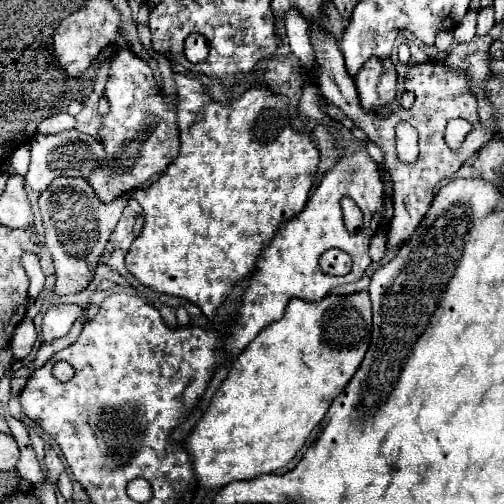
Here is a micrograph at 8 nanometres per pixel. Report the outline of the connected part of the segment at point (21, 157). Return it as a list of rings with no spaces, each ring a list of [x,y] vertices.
[[[22,144],[10,158],[10,170],[14,176],[26,176],[30,166],[30,144]]]

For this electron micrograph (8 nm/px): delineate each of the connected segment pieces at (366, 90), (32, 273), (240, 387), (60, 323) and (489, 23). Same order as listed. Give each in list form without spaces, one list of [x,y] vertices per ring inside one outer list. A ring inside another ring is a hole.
[[[370,58],[354,76],[360,106],[366,112],[376,112],[380,106],[390,104],[396,98],[396,66],[390,58]]]
[[[24,252],[22,254],[22,266],[24,266],[24,270],[26,270],[30,281],[28,296],[30,298],[36,298],[40,294],[42,286],[44,286],[44,274],[38,256],[36,254],[30,254],[30,252],[28,254]]]
[[[368,292],[326,296],[322,302],[292,298],[282,320],[266,326],[232,362],[228,376],[214,394],[210,406],[182,440],[192,458],[194,478],[200,488],[216,490],[230,482],[254,480],[284,468],[320,424],[332,400],[344,390],[364,360],[372,334],[372,308]]]
[[[56,304],[50,306],[44,320],[42,320],[42,342],[52,342],[72,328],[72,324],[82,318],[86,310],[78,304]]]
[[[488,6],[488,8],[482,8],[478,12],[478,26],[476,26],[476,36],[482,38],[490,32],[490,28],[494,26],[494,8]]]

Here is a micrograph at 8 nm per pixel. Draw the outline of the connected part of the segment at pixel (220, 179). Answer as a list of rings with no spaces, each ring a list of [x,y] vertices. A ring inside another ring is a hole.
[[[174,72],[174,84],[176,84],[176,104],[178,104],[178,128],[180,128],[180,154],[176,156],[176,160],[168,166],[168,170],[148,188],[148,190],[136,190],[132,196],[138,200],[138,204],[144,210],[144,228],[138,234],[138,238],[132,242],[128,254],[126,254],[126,268],[128,272],[146,288],[160,292],[160,294],[172,294],[178,298],[184,298],[192,304],[196,304],[204,316],[208,320],[214,318],[216,310],[224,304],[226,296],[230,294],[230,290],[242,282],[248,274],[252,274],[252,270],[256,268],[256,262],[260,258],[260,254],[264,252],[264,246],[268,244],[268,240],[276,234],[276,228],[286,220],[292,220],[296,214],[300,214],[304,210],[304,204],[308,200],[308,192],[314,184],[314,176],[316,176],[316,168],[320,162],[320,154],[314,148],[312,140],[308,138],[308,134],[302,132],[294,132],[288,124],[288,100],[282,96],[274,96],[266,84],[258,84],[252,86],[250,90],[246,90],[246,94],[242,94],[238,100],[232,100],[228,104],[218,104],[212,102],[200,80],[190,80],[188,76],[182,76],[178,72]]]

